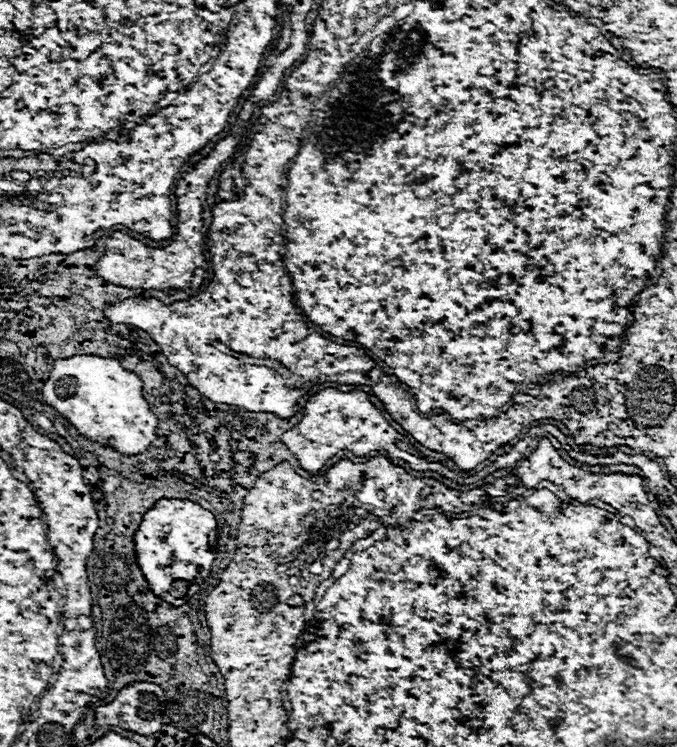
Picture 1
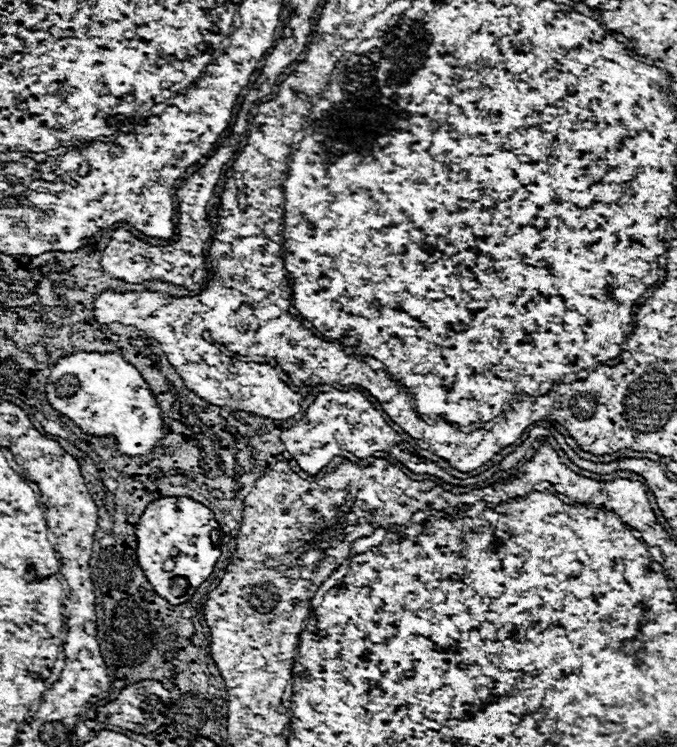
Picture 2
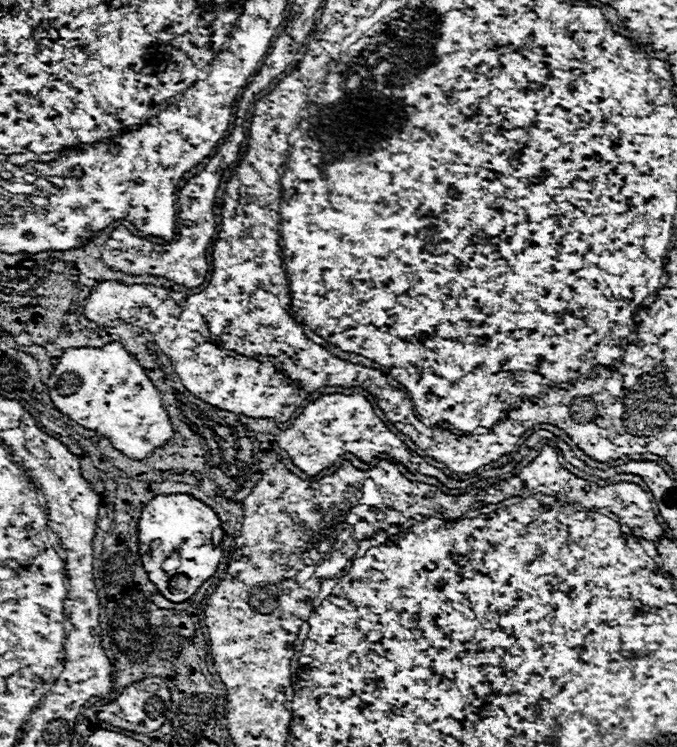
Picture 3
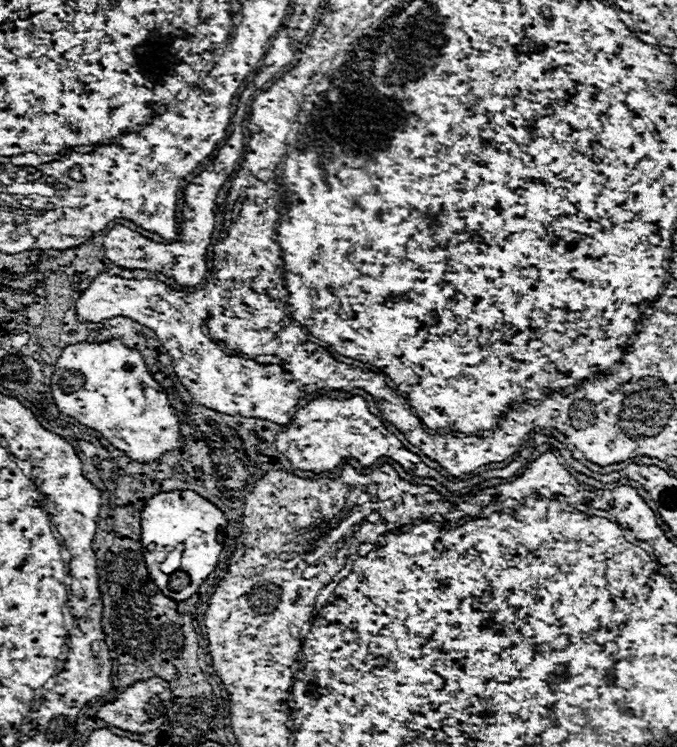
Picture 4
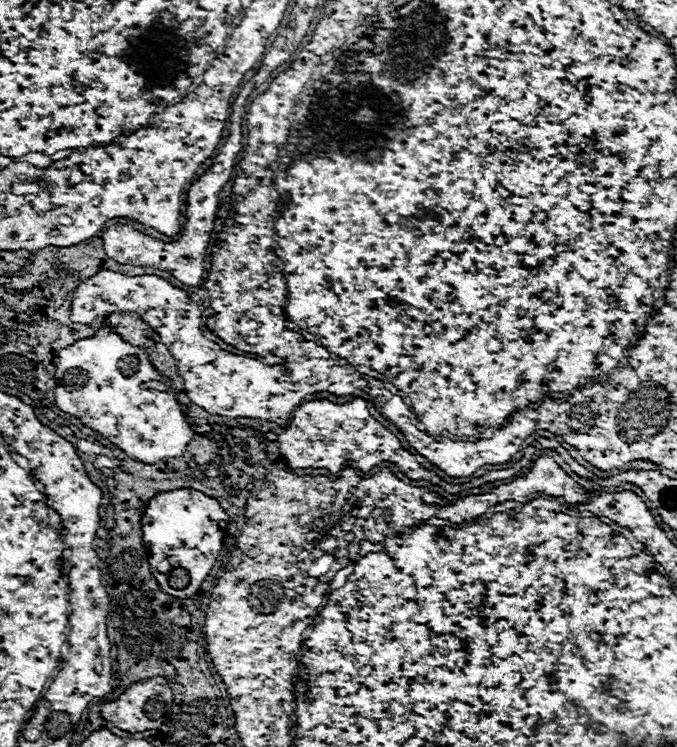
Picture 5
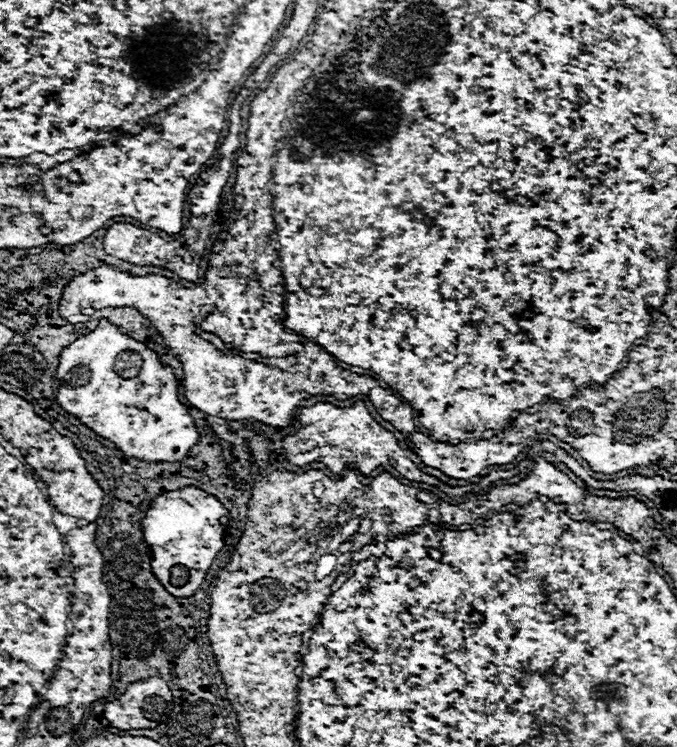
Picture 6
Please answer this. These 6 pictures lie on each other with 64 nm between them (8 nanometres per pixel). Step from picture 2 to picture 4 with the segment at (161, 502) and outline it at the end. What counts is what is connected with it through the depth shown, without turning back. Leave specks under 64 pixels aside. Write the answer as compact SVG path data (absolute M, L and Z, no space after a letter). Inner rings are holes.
M174 490L174 492L162 492L152 496L144 510L142 510L142 546L144 546L144 558L148 564L148 572L150 578L154 580L154 584L162 590L162 594L170 596L172 600L186 600L192 594L196 594L196 590L200 588L200 584L208 578L208 574L216 568L218 556L222 552L222 544L218 542L218 526L220 524L228 524L228 518L224 516L222 510L218 510L210 500L202 498L200 494L192 492L192 490ZM182 548L180 552L180 570L188 572L190 576L190 586L188 590L180 590L174 592L168 586L168 574L164 574L160 570L160 562L166 558L168 552Z

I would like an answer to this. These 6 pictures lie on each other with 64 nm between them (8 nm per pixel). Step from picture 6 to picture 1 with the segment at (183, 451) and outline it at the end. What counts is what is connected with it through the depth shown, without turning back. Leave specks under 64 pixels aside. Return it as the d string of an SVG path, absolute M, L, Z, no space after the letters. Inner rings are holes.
M76 354L56 360L42 394L44 402L68 418L82 436L110 444L124 456L142 454L156 440L158 418L144 398L142 380L134 372L124 370L116 358Z

